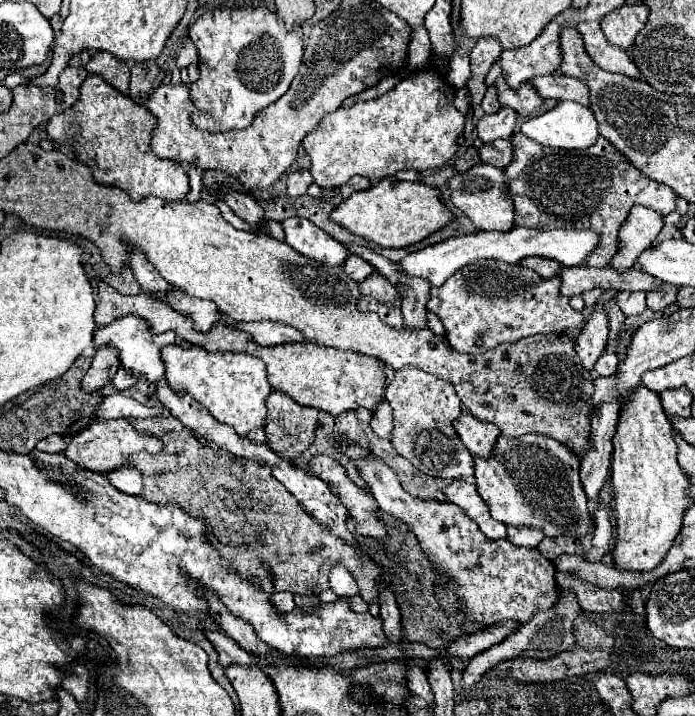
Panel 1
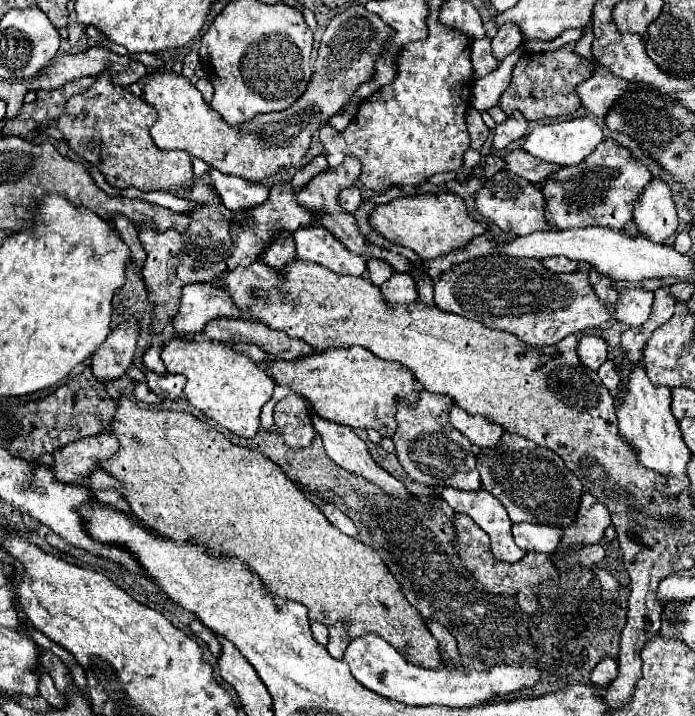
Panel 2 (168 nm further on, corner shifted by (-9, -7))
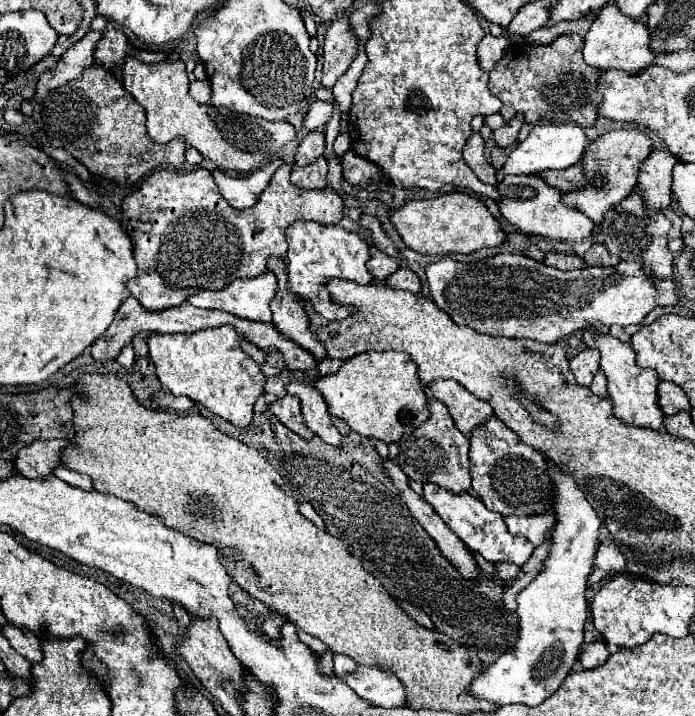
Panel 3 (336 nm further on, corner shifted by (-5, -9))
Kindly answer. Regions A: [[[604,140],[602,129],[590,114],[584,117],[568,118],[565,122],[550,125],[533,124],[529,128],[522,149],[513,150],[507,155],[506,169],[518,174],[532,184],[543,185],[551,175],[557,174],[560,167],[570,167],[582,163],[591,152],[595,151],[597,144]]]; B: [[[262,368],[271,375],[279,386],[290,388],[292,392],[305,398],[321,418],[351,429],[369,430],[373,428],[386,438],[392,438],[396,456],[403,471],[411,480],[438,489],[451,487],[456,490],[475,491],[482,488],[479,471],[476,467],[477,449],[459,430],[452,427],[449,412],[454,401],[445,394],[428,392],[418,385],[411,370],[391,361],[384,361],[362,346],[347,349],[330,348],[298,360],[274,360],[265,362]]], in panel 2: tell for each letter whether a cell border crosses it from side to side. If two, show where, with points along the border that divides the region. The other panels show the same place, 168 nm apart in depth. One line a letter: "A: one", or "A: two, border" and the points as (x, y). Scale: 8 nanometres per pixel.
A: two, border (522, 149), (538, 159), (555, 163), (559, 167)
B: two, border (421, 388), (412, 404), (402, 400), (397, 405), (396, 427), (392, 437)

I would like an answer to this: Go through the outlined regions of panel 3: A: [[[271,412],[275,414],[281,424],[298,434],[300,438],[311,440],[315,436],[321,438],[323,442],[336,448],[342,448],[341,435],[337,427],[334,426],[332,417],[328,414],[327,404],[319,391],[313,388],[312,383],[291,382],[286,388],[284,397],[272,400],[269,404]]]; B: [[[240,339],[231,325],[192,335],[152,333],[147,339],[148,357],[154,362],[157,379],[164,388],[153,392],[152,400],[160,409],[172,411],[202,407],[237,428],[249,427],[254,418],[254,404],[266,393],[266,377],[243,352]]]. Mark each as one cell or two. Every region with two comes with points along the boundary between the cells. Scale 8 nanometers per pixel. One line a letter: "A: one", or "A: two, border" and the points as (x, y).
A: two, border (286, 393), (291, 393), (299, 399), (304, 424), (315, 435)
B: two, border (164, 389), (168, 388), (175, 395), (186, 395), (196, 405)

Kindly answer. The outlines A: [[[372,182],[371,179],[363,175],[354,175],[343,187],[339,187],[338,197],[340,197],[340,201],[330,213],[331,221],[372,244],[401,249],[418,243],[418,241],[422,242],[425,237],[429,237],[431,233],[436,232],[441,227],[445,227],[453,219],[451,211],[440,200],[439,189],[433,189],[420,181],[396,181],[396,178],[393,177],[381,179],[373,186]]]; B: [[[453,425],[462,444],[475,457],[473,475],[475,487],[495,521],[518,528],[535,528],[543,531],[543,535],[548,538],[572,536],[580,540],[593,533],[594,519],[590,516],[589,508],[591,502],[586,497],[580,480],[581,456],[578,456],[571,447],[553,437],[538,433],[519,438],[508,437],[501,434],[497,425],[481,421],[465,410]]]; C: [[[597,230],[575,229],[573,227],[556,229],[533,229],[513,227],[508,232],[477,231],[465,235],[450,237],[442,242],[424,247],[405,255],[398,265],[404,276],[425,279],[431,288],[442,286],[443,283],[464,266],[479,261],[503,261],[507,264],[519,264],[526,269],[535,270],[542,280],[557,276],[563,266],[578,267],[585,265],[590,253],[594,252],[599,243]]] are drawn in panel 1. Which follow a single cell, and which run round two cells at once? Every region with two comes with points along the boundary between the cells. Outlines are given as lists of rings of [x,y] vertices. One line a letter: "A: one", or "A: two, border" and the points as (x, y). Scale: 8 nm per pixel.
A: two, border (371, 186), (357, 190), (351, 195), (340, 199)
B: two, border (500, 433), (487, 457), (475, 457)
C: two, border (518, 263), (526, 256), (538, 255), (552, 258), (562, 266)

